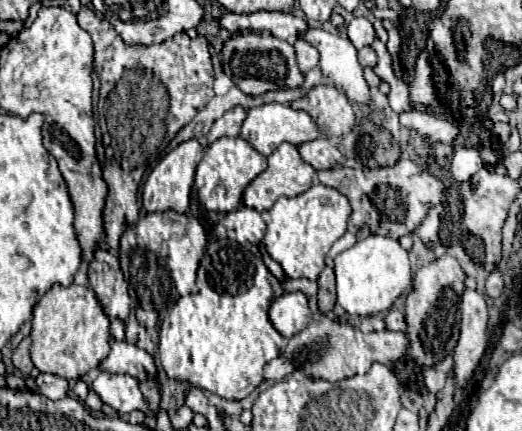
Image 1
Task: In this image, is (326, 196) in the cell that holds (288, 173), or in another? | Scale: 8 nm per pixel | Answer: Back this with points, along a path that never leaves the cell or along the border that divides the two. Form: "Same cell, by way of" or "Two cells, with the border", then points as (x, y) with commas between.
Two cells, with the border (262, 213), (269, 211), (280, 197), (296, 197), (296, 195), (301, 195), (316, 181)

